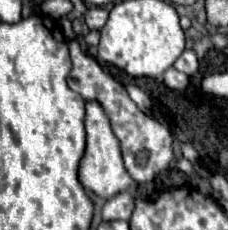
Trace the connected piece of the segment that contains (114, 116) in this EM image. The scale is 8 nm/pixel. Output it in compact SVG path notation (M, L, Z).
M76 40L70 42L70 58L72 58L74 66L72 66L72 72L68 76L68 86L74 92L78 92L84 100L100 102L106 116L110 118L112 132L116 134L116 138L120 142L120 148L124 150L124 166L126 166L128 174L136 182L154 180L160 172L164 172L170 166L172 156L174 156L170 128L166 128L158 120L146 116L142 110L138 110L138 106L130 100L130 96L120 86L120 82L116 82L108 72L104 72L92 56L84 54Z

